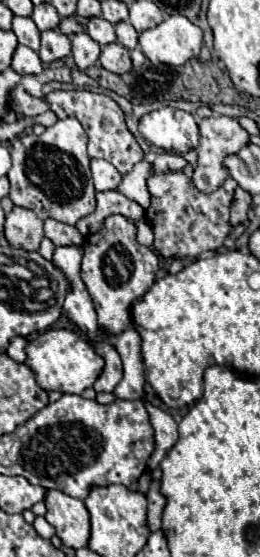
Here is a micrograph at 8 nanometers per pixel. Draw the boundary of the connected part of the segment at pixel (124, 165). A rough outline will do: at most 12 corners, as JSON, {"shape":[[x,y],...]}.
{"shape":[[94,92],[46,96],[58,118],[80,120],[88,156],[130,172],[144,152],[120,106]]}

